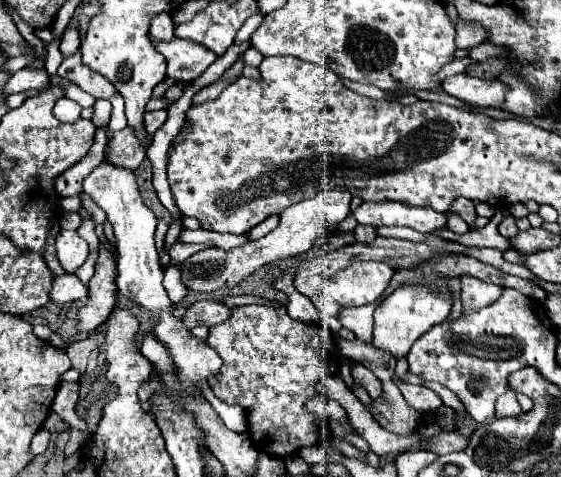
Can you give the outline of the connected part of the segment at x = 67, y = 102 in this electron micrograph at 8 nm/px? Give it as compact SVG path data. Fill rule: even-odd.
M63 97L60 98L60 100L56 100L52 112L54 112L54 116L56 116L60 122L76 122L76 120L80 118L82 108L80 108L74 100Z

